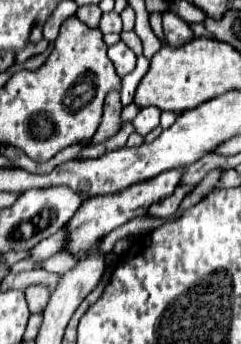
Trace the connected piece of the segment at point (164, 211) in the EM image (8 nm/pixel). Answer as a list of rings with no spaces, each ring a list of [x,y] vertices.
[[[181,184],[181,186],[177,186],[177,190],[175,190],[169,198],[163,198],[161,202],[155,202],[155,204],[149,208],[149,212],[151,212],[153,216],[157,216],[157,218],[169,218],[169,216],[173,216],[173,214],[177,212],[181,200],[183,200],[185,196],[189,196],[191,192],[193,192],[193,186]]]

